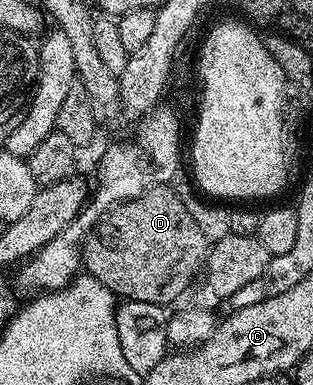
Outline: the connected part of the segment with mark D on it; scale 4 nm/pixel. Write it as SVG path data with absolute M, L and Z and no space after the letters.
M156 187L147 190L137 199L132 201L124 201L122 205L116 205L110 213L104 216L103 220L83 238L81 242L81 265L85 270L86 276L97 279L101 283L105 283L105 287L109 287L116 298L126 299L128 301L140 301L141 303L157 303L164 307L170 306L170 301L175 301L187 288L191 285L191 280L195 276L200 276L201 270L204 268L209 252L209 242L205 235L201 233L193 216L189 215L189 205L184 198L180 197L178 192L171 187Z

